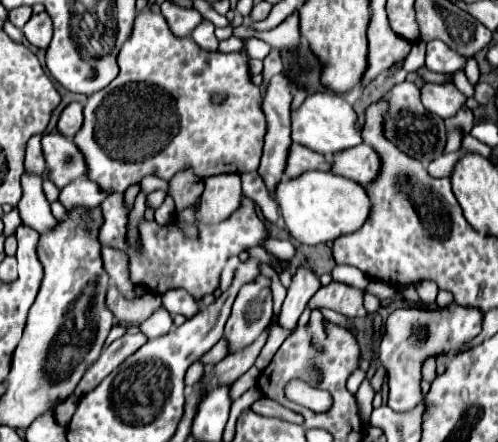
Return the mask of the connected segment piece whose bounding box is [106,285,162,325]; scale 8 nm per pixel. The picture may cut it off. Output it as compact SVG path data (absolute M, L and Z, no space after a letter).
M112 285L108 289L108 309L116 315L116 321L122 325L128 323L142 323L144 319L148 319L148 315L162 306L161 296L148 291L142 298L128 300L116 285Z

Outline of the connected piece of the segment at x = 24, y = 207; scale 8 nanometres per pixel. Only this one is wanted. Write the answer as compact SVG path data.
M22 173L22 199L18 203L18 211L22 223L36 229L38 233L48 233L58 221L50 213L50 203L42 191L42 179L34 173Z

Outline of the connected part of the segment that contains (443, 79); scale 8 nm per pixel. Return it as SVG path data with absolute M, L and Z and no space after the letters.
M426 67L418 69L418 73L426 79L426 81L432 81L432 83L452 83L454 81L454 75L446 75L446 73L428 73Z

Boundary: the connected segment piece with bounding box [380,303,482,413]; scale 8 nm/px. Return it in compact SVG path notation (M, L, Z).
M452 303L448 309L438 311L424 311L424 309L396 309L388 321L380 341L380 361L388 369L388 383L390 383L390 397L388 405L396 413L412 411L420 403L420 367L422 361L430 355L442 355L452 347L472 339L472 335L480 333L480 311L464 309Z

